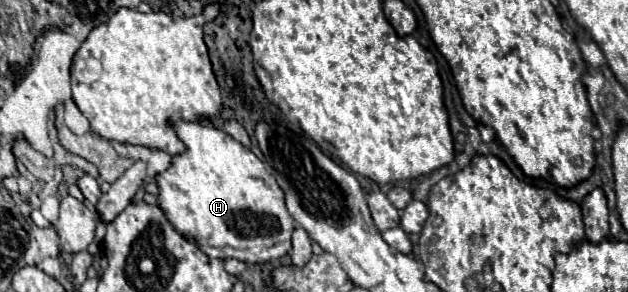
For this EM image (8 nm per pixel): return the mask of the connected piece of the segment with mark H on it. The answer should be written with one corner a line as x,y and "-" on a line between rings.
177,119
173,127
177,137
185,143
185,151
173,155
169,167
155,175
155,183
159,187
159,207
163,213
167,213
171,225
175,225
175,229
187,237
187,241
195,243
209,257
235,257
245,263
267,263
287,255
291,249
295,221
287,213
281,187
277,185
275,177
269,175
263,161
221,129
183,119

